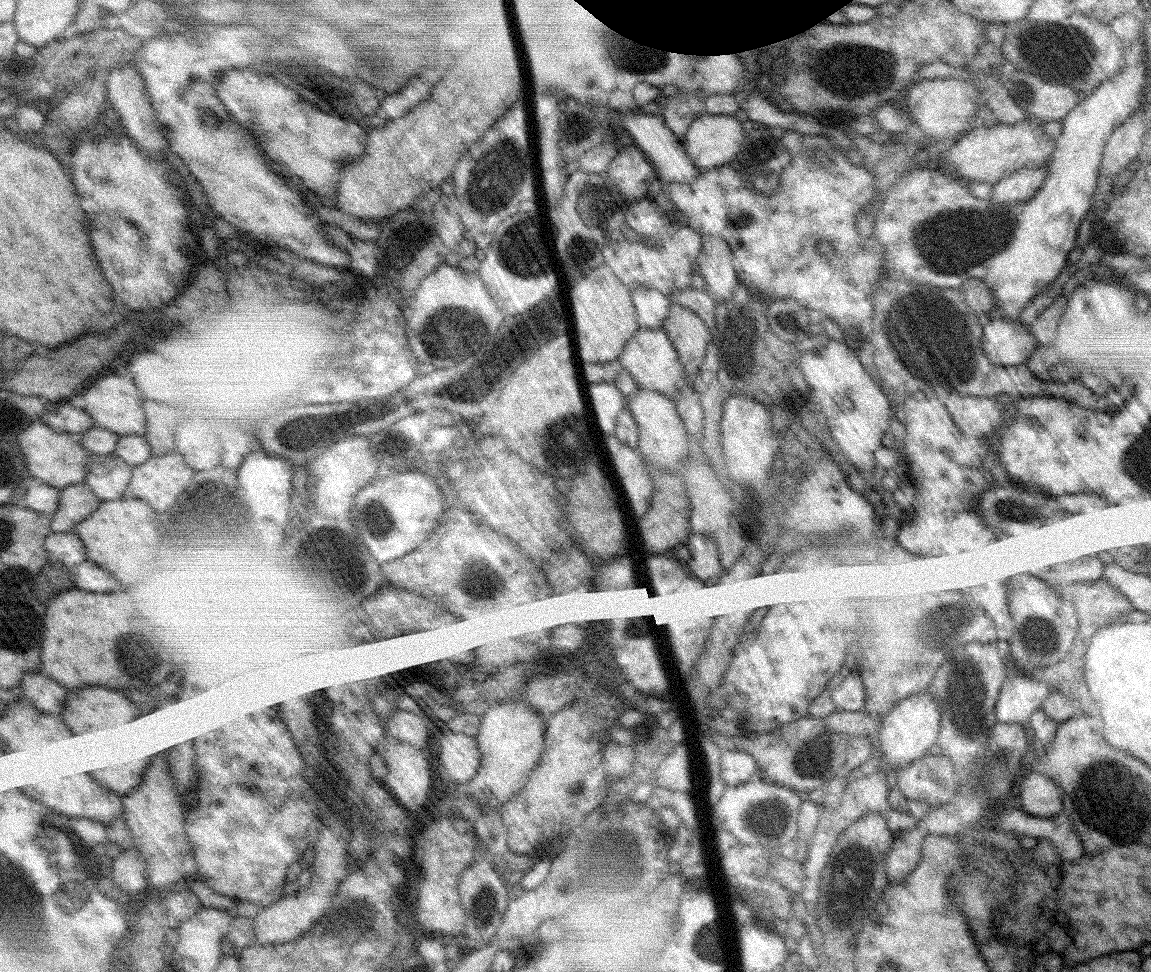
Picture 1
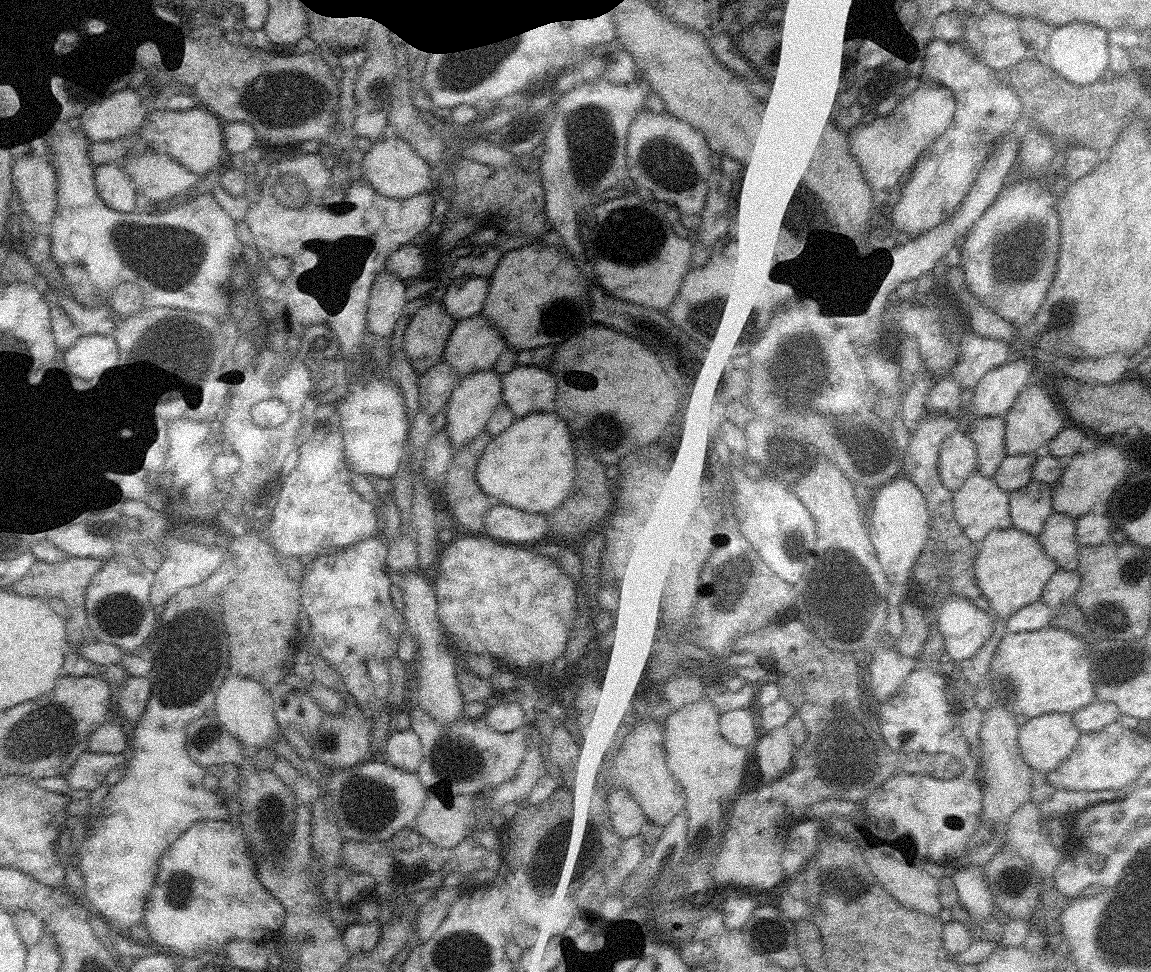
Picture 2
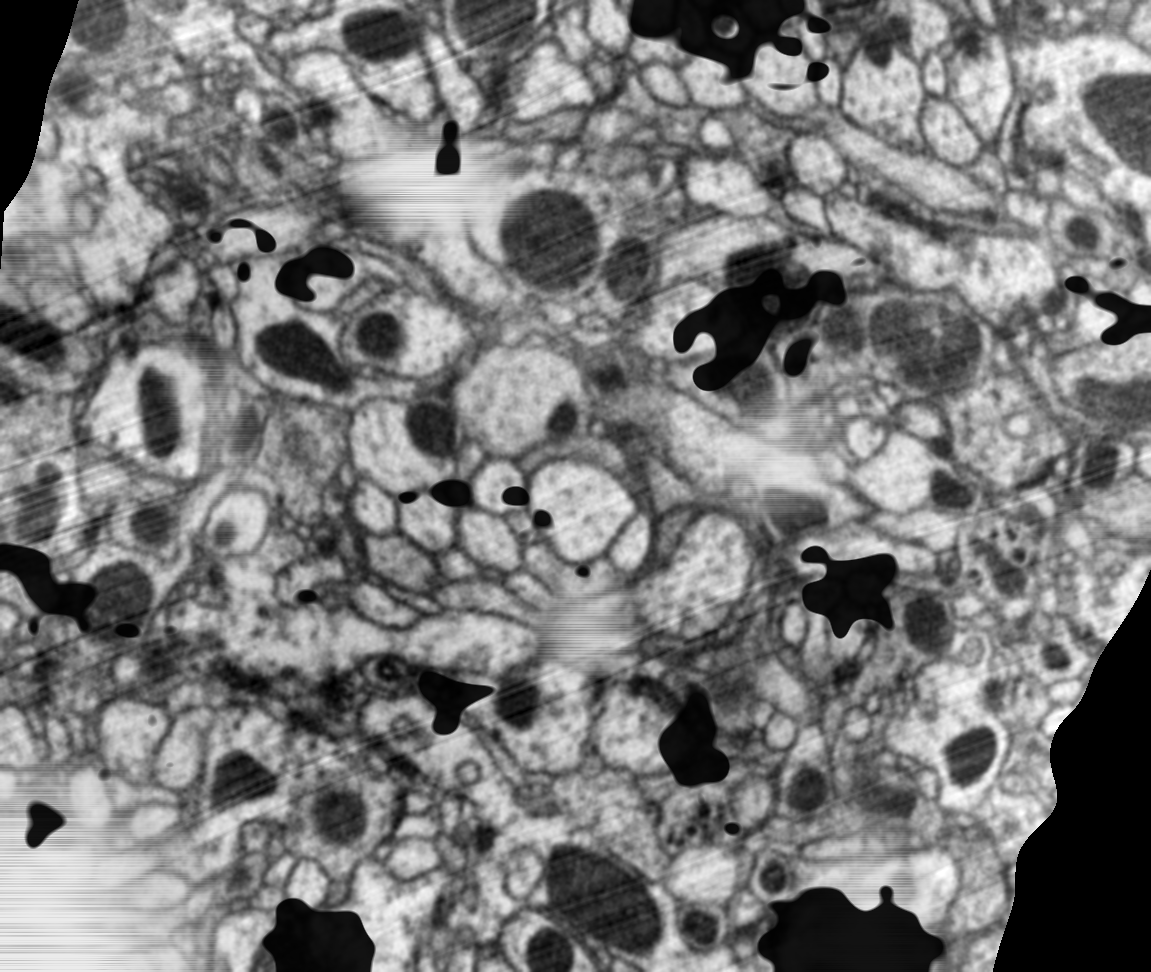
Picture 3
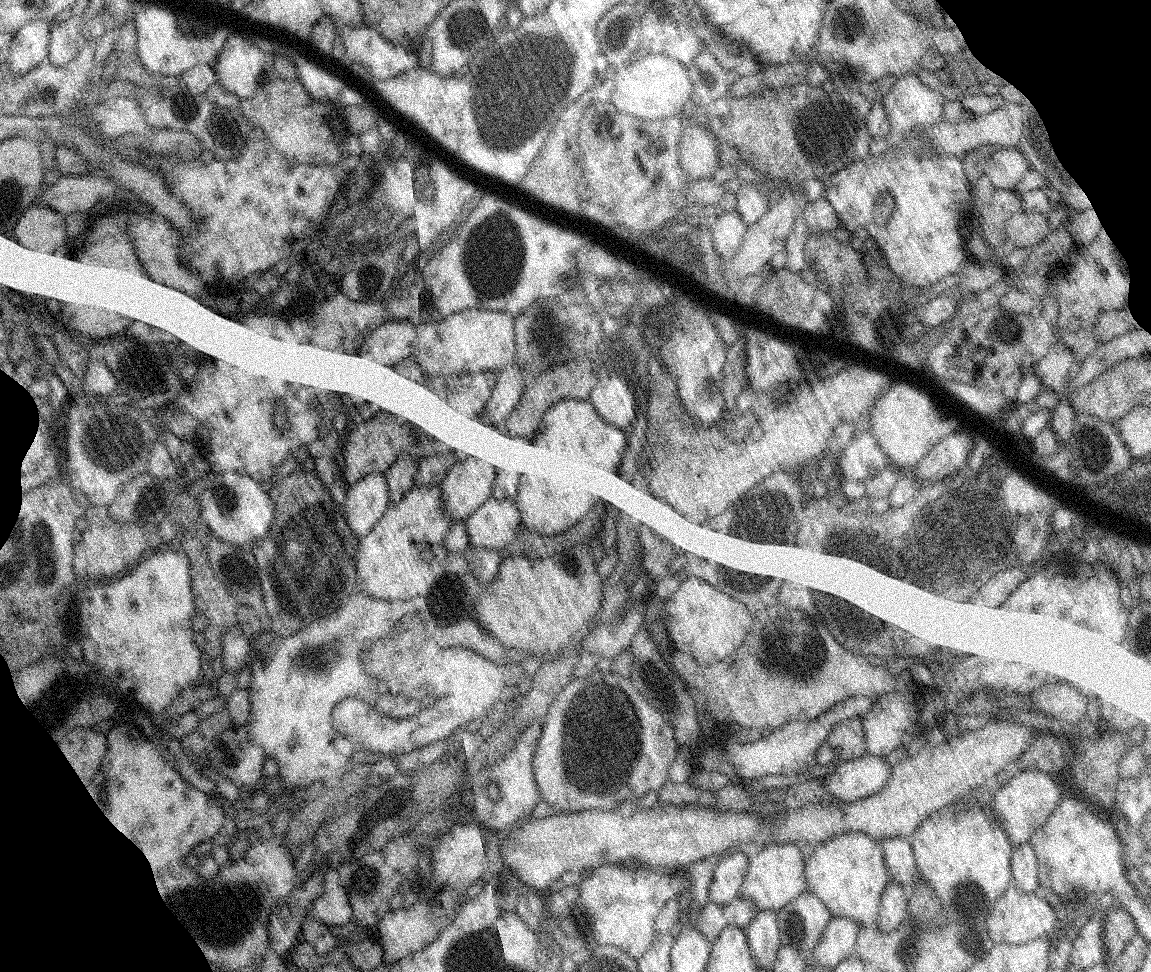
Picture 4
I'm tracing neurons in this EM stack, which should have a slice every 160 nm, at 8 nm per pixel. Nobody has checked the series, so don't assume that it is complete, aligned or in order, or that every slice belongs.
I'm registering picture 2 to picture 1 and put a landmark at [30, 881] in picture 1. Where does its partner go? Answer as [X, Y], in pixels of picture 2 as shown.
[1140, 849]

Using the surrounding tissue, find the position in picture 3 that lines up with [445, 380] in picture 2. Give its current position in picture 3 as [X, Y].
[464, 571]

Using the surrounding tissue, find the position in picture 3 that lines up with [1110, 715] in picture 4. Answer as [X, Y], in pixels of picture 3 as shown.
[1047, 207]

